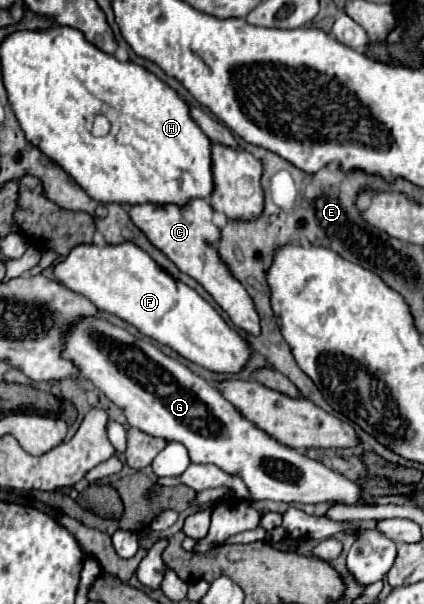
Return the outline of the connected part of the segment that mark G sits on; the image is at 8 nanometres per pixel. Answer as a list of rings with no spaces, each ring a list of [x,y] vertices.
[[[88,317],[82,319],[78,325],[70,329],[70,335],[66,339],[66,359],[72,359],[74,365],[82,371],[82,375],[92,381],[112,403],[116,403],[128,423],[152,437],[162,437],[166,441],[178,441],[182,443],[192,463],[212,463],[220,467],[222,471],[240,477],[254,501],[270,499],[270,501],[284,501],[284,503],[346,503],[354,505],[360,499],[360,487],[342,477],[340,473],[328,469],[324,463],[306,457],[304,453],[286,447],[284,443],[278,443],[272,435],[266,435],[260,427],[254,427],[250,419],[246,419],[230,401],[226,401],[216,387],[212,387],[208,381],[192,373],[186,365],[180,361],[164,355],[158,347],[152,343],[138,339],[130,335],[128,331],[112,325],[110,321],[102,317]]]

